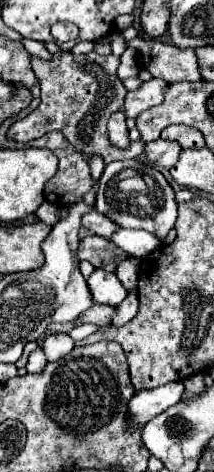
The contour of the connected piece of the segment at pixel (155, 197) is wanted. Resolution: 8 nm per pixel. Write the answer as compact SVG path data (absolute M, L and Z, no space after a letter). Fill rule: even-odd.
M135 159L113 161L105 167L97 185L95 207L99 213L109 217L119 227L145 229L161 241L167 237L167 233L173 229L177 221L177 203L171 185L157 169L141 165Z

